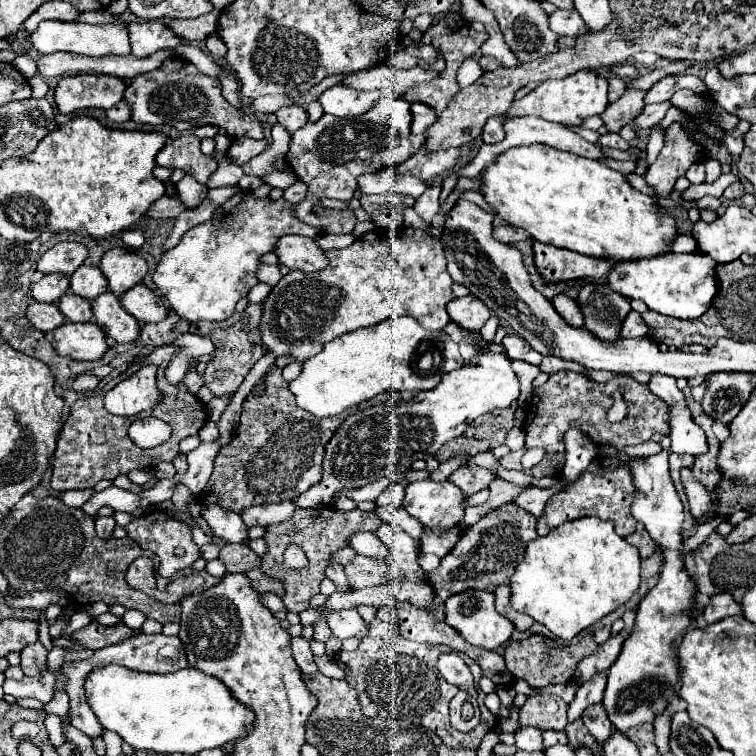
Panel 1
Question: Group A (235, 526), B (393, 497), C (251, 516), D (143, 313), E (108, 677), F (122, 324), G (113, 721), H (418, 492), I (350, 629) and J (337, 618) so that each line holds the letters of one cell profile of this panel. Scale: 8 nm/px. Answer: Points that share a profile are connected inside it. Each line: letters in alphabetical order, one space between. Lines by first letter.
A
B
C
D
E G
F
H
I J

